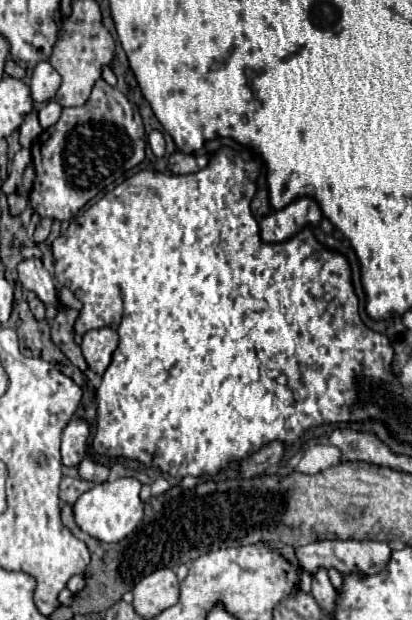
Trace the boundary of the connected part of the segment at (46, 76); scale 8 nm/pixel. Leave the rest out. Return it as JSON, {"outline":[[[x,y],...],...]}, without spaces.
{"outline":[[[41,61],[33,69],[31,77],[31,97],[35,103],[45,103],[55,97],[61,87],[61,75],[53,69],[49,61]]]}

